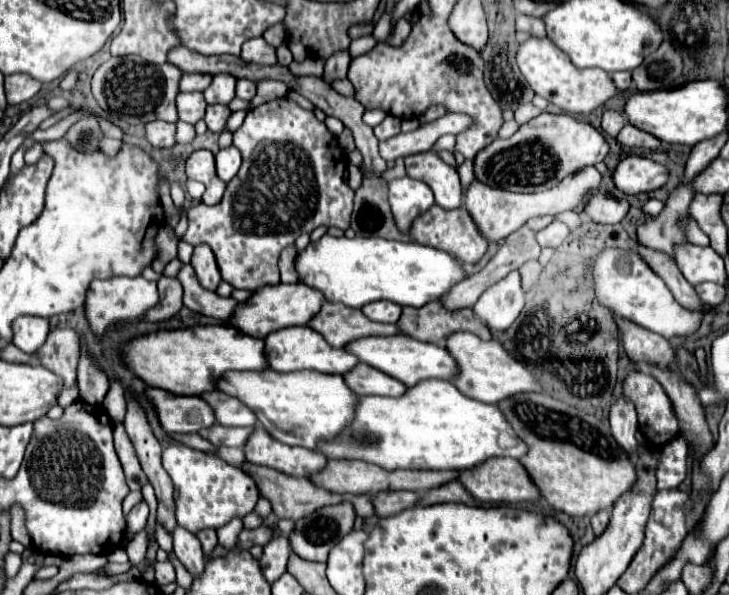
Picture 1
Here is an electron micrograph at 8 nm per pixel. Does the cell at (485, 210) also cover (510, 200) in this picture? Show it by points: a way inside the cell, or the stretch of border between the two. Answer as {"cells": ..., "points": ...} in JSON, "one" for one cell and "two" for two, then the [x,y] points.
{"cells":"one","points":[[494,198]]}

